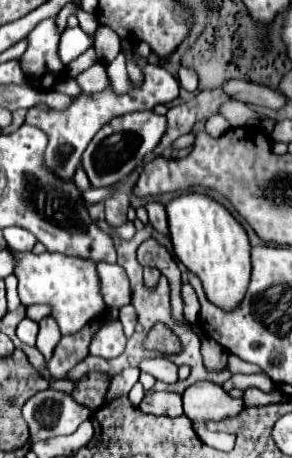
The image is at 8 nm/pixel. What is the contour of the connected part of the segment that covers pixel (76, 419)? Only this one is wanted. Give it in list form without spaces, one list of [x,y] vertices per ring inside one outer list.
[[[43,390],[25,402],[23,418],[29,424],[31,440],[37,442],[75,432],[81,422],[91,418],[91,412],[85,406],[75,404],[69,394]]]

